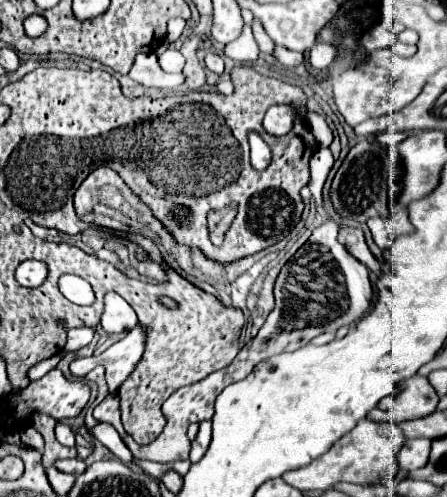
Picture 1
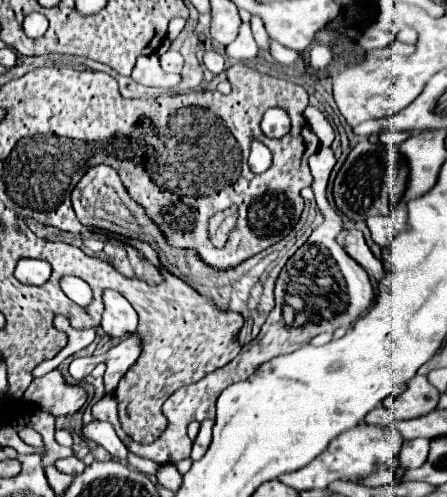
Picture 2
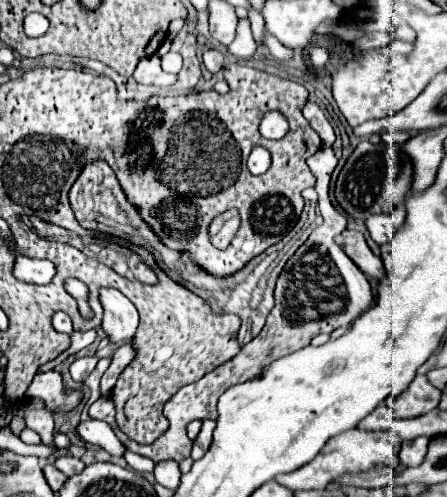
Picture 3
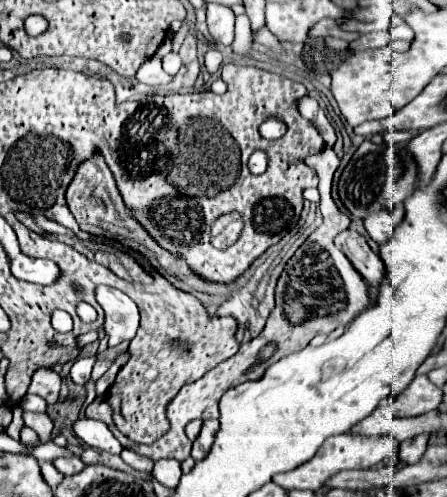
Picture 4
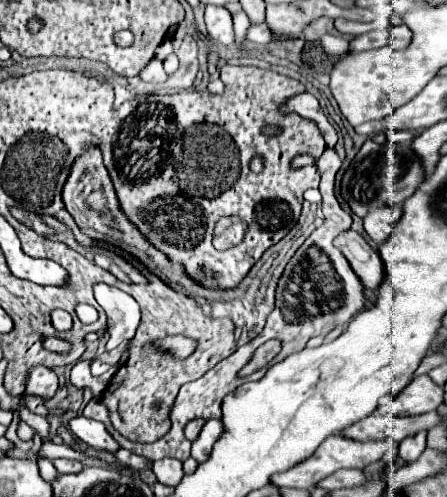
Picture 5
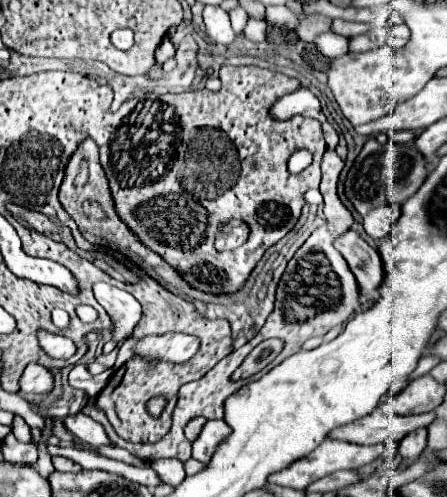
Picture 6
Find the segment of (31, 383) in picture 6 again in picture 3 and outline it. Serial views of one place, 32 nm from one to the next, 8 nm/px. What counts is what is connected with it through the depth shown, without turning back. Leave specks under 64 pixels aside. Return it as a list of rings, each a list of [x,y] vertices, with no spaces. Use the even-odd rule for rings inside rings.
[[[48,370],[48,372],[38,372],[26,392],[26,396],[38,396],[46,402],[46,408],[48,410],[70,410],[74,408],[82,394],[80,392],[64,392],[64,386],[62,386],[62,376],[54,370]]]

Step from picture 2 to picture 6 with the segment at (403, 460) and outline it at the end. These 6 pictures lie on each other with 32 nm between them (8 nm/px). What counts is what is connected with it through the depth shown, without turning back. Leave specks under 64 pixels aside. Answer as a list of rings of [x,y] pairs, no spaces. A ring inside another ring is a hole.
[[[418,428],[410,434],[406,434],[400,442],[400,456],[402,458],[416,458],[424,452],[426,448],[426,438],[428,438],[428,430],[426,428]]]

